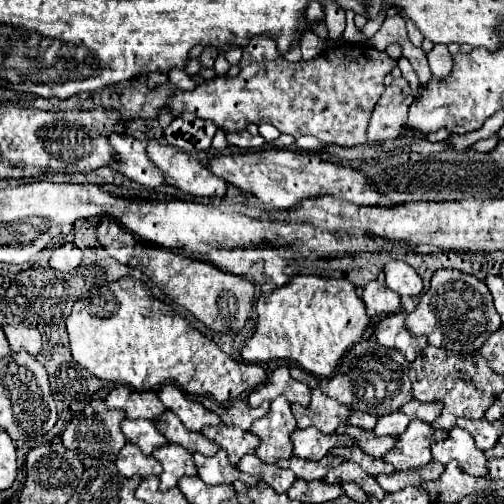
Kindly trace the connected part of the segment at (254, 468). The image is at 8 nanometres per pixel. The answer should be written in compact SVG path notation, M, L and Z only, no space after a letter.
M247 454L239 460L237 468L241 472L247 472L247 474L261 474L261 460L255 454Z

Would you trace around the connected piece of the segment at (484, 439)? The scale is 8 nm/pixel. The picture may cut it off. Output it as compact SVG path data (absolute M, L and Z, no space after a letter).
M481 418L481 420L457 420L457 426L467 430L473 436L477 448L483 452L491 450L499 440L499 430L495 428L495 424L491 424L485 418Z

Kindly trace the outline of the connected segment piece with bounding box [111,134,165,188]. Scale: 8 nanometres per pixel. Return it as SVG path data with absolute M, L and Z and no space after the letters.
M115 134L111 136L111 146L119 154L117 168L123 176L147 186L147 188L159 188L165 184L163 172L151 162L145 150L145 142L133 138L129 134Z

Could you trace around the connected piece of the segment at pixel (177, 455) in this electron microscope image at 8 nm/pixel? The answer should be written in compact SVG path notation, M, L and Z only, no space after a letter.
M169 444L169 446L157 448L153 452L153 458L163 464L163 474L161 474L161 484L159 484L159 488L163 492L169 488L175 488L179 478L197 474L197 466L193 462L191 452L187 452L179 444Z

